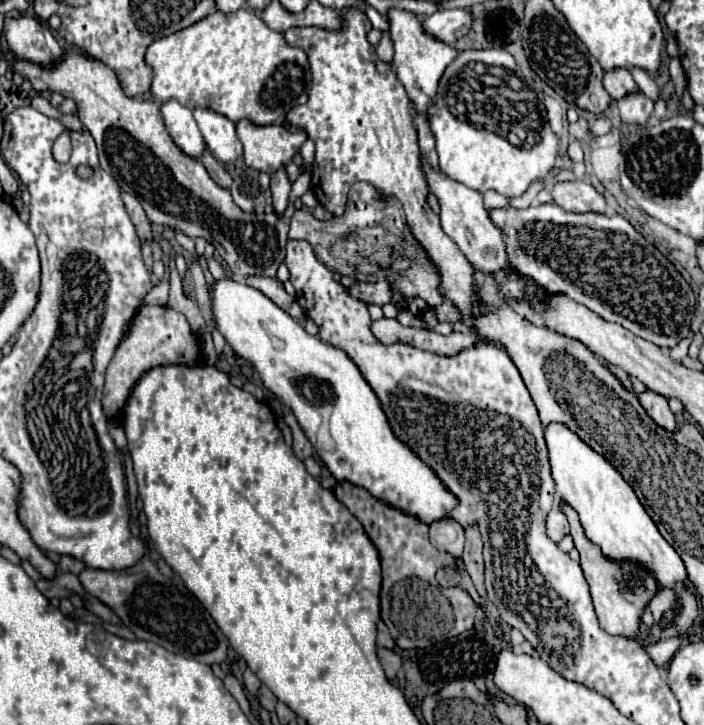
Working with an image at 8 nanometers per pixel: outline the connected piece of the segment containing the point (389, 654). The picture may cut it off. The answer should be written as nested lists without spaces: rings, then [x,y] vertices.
[[[379,648],[377,650],[377,656],[379,656],[379,662],[387,674],[389,680],[393,680],[397,676],[397,670],[401,668],[401,658],[399,654],[395,654],[393,650],[387,650],[387,648]]]

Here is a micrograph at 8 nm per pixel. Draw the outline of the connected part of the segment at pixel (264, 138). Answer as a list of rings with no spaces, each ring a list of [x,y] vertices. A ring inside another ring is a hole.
[[[247,120],[237,124],[237,134],[243,144],[243,160],[249,168],[273,174],[287,166],[307,140],[305,132],[287,132],[283,126],[255,126]]]

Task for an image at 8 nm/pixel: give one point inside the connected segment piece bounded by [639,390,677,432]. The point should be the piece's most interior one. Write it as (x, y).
(655, 405)

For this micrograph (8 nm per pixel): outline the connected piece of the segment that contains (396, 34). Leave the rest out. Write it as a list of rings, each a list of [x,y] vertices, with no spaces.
[[[389,10],[389,34],[395,46],[393,68],[407,92],[413,114],[423,114],[429,120],[429,108],[435,102],[433,98],[437,94],[437,84],[441,80],[441,74],[445,72],[445,66],[449,66],[449,62],[453,62],[453,58],[457,56],[457,50],[427,36],[421,28],[421,20],[405,10]]]

